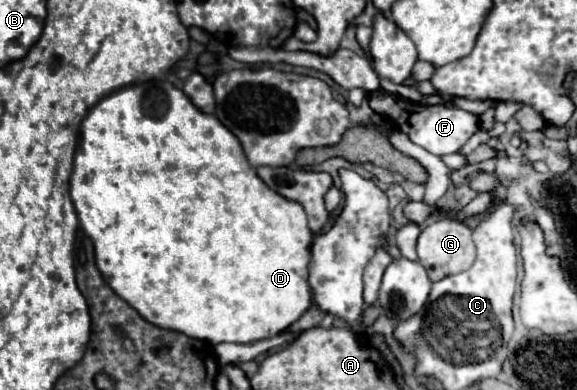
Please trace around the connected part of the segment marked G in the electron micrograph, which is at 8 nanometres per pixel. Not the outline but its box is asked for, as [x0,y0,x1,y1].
[418,219,474,281]

